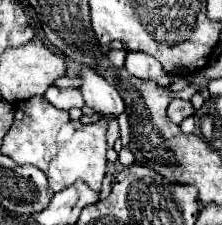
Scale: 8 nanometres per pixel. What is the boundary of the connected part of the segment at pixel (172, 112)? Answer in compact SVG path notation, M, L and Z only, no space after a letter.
M179 98L171 100L171 104L169 104L169 108L167 108L167 116L169 116L169 120L175 122L175 124L181 124L187 116L193 116L193 114L195 114L193 104L191 104L191 102L185 102L185 100L179 100Z

